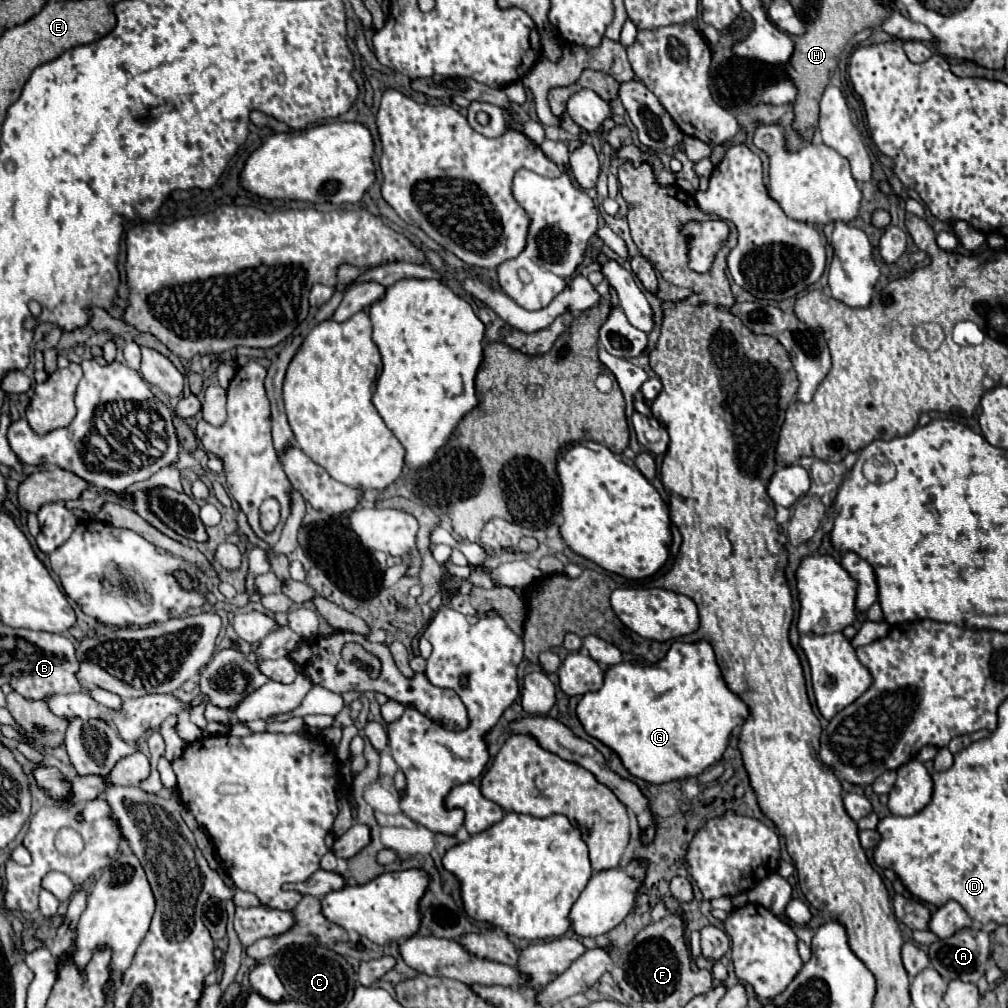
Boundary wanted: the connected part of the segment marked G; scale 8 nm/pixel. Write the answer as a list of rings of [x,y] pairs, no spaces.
[[[699,640],[699,642],[673,642],[673,646],[669,648],[669,652],[659,662],[655,662],[655,664],[635,664],[635,662],[615,664],[615,666],[611,666],[607,670],[603,688],[597,690],[597,692],[587,692],[581,698],[581,702],[577,704],[577,718],[581,720],[581,724],[589,732],[589,736],[601,740],[605,746],[609,746],[611,750],[615,750],[619,754],[623,766],[631,772],[631,776],[641,778],[641,780],[647,780],[651,784],[663,784],[663,782],[669,782],[669,780],[679,780],[679,778],[687,778],[687,776],[699,776],[711,764],[719,762],[721,756],[723,756],[723,752],[727,750],[729,736],[731,736],[733,728],[735,726],[741,726],[743,720],[747,720],[747,716],[749,716],[747,704],[743,704],[743,700],[739,700],[739,696],[733,694],[729,690],[729,686],[725,684],[725,680],[723,680],[723,676],[719,672],[719,666],[715,662],[715,652],[709,646],[709,642],[705,642],[705,640]]]

